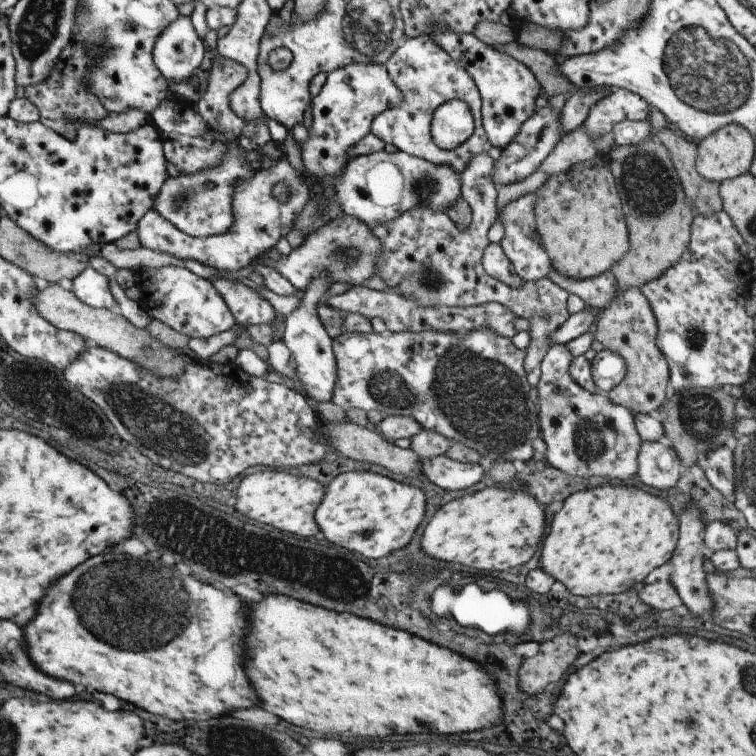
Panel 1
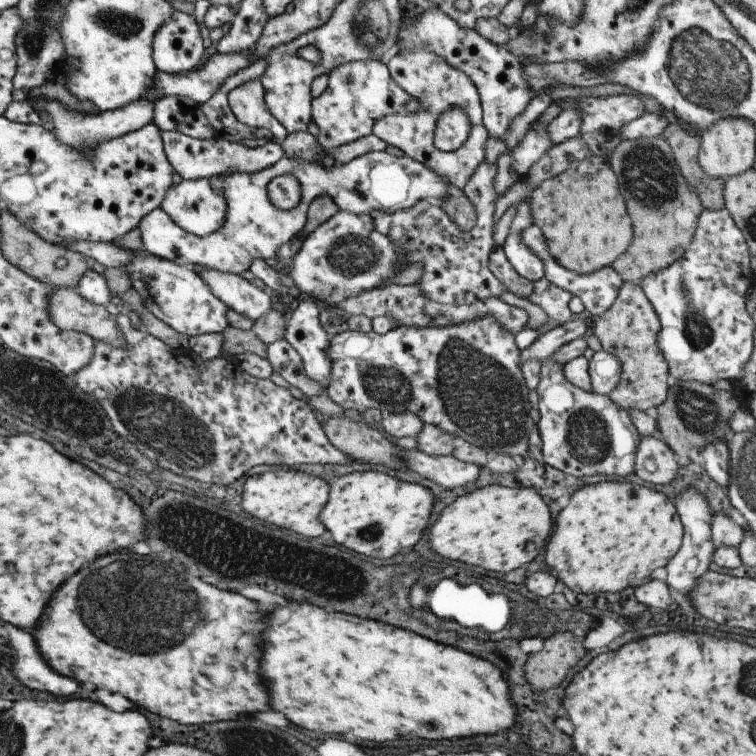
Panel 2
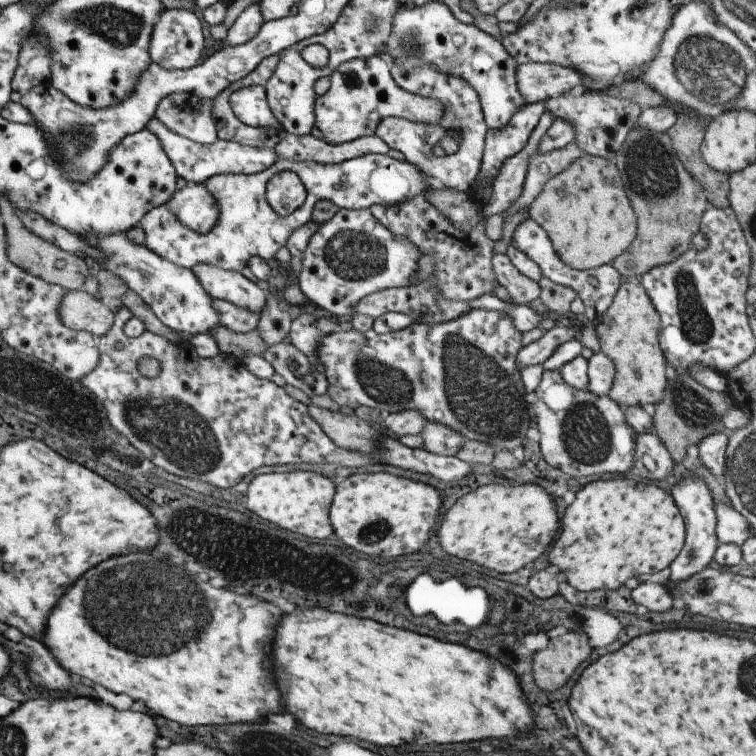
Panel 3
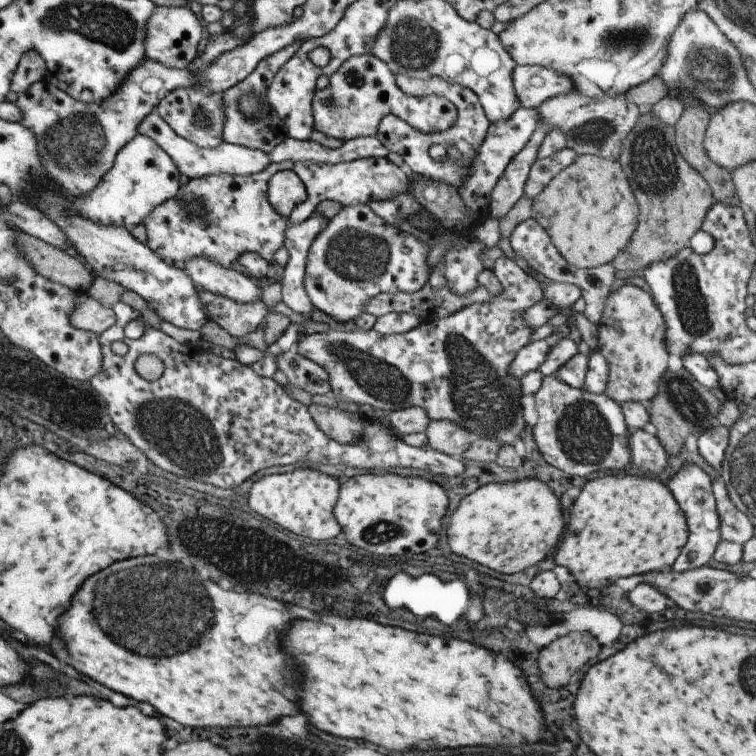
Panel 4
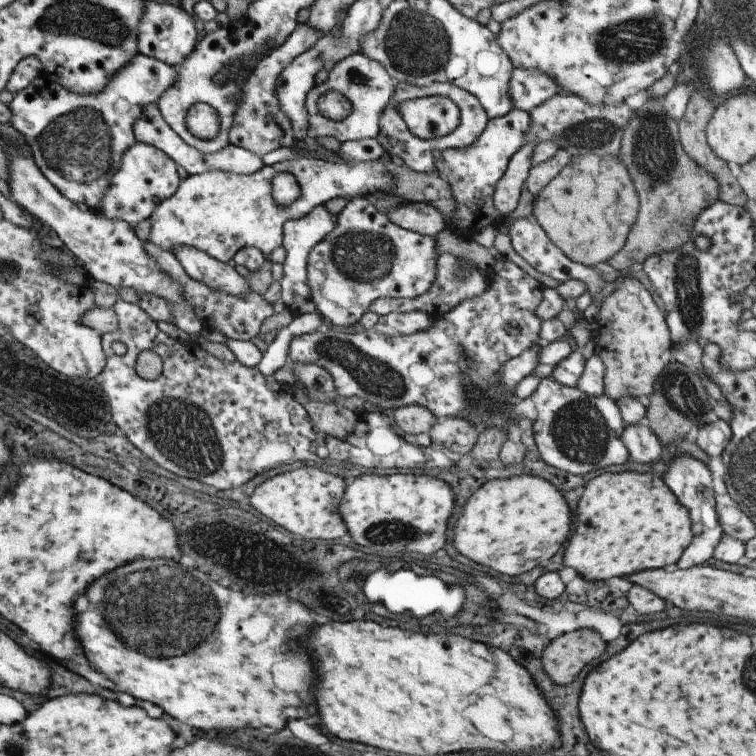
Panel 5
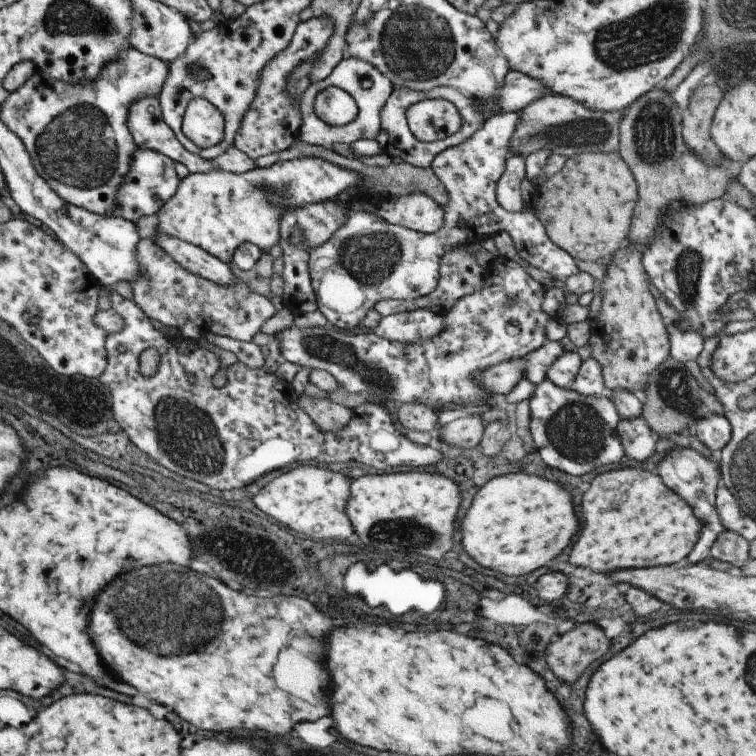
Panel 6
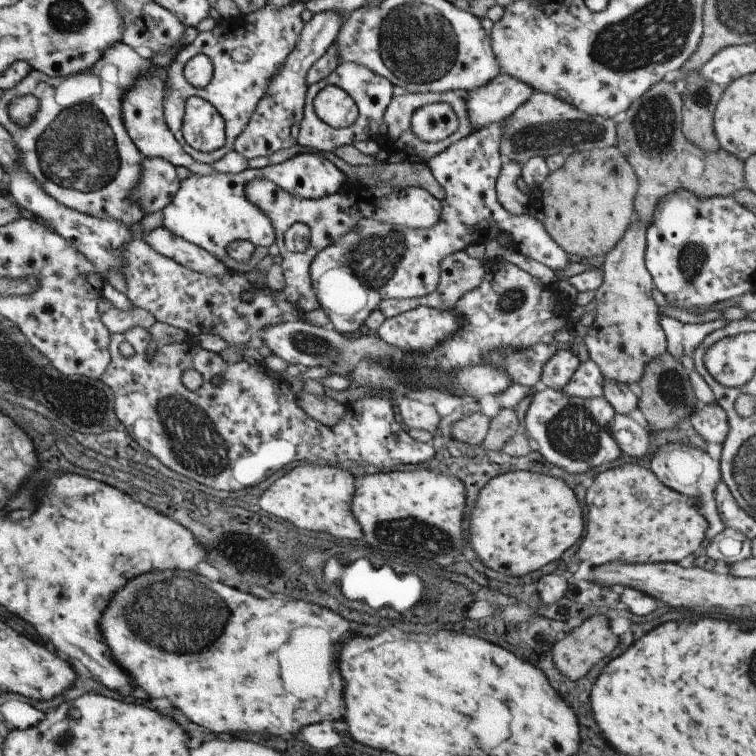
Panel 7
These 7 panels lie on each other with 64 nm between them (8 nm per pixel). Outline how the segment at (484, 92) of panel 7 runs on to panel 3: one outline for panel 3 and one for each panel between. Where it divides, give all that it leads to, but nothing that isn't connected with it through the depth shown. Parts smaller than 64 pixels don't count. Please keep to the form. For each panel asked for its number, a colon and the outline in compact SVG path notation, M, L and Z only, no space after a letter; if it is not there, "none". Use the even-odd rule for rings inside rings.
3: M531 62L517 66L517 88L525 98L525 104L535 104L581 90L583 76L575 68Z
4: M515 66L513 86L521 108L539 108L549 98L575 90L571 76L543 66Z
5: M513 68L509 78L509 96L515 110L531 112L555 94L561 94L561 88L547 72L537 68Z
6: M511 70L505 76L503 86L499 88L499 100L497 106L501 114L505 112L521 112L529 104L537 102L539 98L551 94L551 90L537 78L531 78L527 74L521 74L517 70Z

